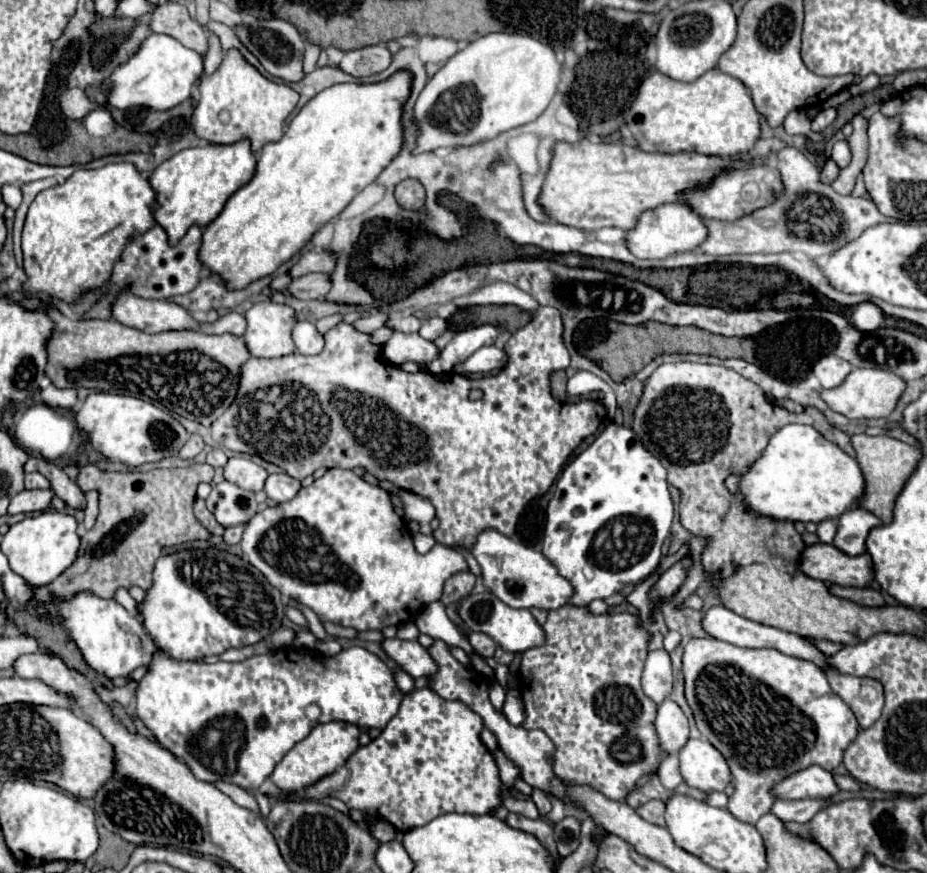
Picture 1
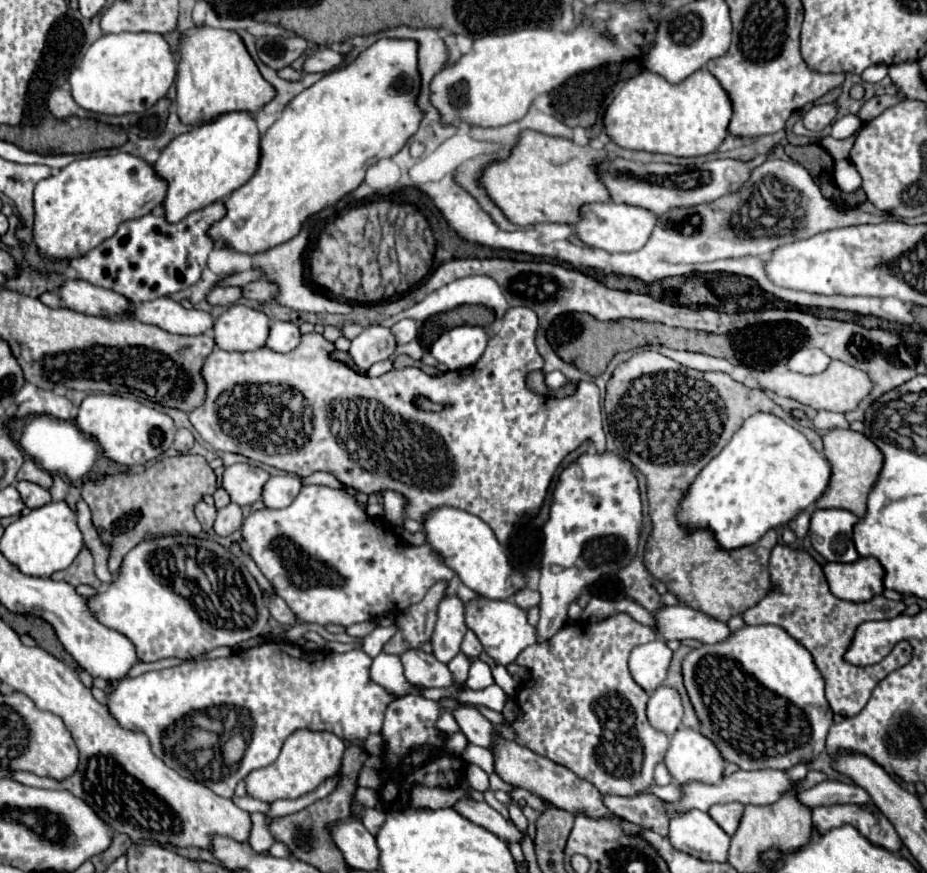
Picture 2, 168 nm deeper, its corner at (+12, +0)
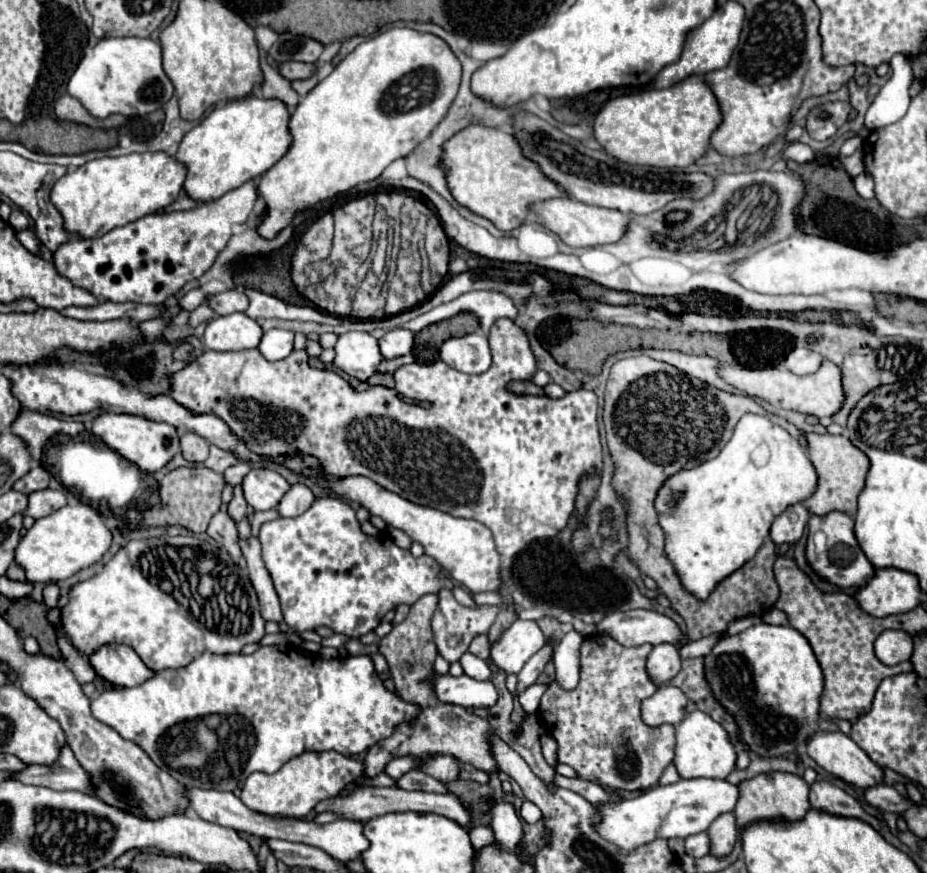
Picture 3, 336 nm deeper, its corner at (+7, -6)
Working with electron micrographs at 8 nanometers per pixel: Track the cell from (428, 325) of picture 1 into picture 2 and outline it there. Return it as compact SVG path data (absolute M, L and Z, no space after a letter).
M401 319L391 327L391 333L397 345L405 345L417 337L417 323L411 319Z

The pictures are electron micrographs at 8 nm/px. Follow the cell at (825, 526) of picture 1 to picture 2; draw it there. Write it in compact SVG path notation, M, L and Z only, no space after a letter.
M801 511L801 513L797 513L797 515L789 521L787 527L793 529L797 537L805 537L807 531L809 531L809 517L811 517L809 511Z

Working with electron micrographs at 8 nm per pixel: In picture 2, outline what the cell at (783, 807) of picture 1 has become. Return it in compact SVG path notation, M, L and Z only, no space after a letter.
M823 781L807 791L799 791L801 801L811 809L817 805L833 805L833 803L855 803L867 805L871 801L869 793L857 785L847 785L841 781Z

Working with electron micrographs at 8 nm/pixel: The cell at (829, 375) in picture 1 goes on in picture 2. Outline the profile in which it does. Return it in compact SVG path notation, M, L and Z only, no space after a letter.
M801 347L797 349L791 357L787 367L795 373L805 373L805 375L815 375L821 373L827 365L829 365L829 357L821 351L821 349L813 349L813 347Z

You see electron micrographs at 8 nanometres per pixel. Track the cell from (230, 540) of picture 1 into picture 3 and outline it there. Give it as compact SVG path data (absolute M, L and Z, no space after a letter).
M236 485L234 487L234 499L230 501L230 505L228 505L228 515L232 517L232 521L236 521L236 523L240 523L244 517L246 517L246 501L244 501L244 497L242 497L242 491L240 491L240 487Z

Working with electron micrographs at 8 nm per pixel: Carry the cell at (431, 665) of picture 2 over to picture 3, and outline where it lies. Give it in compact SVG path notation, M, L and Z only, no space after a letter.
M432 673L430 679L426 681L432 685L434 693L444 703L462 705L466 709L468 707L480 709L480 707L494 707L494 703L498 701L498 691L490 681L478 681L468 675L452 677L450 673L446 675Z

